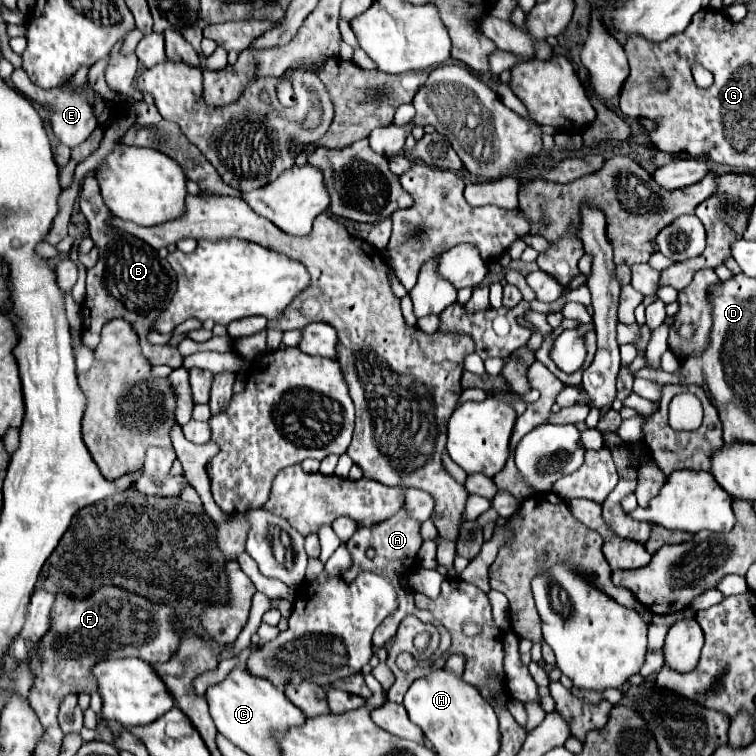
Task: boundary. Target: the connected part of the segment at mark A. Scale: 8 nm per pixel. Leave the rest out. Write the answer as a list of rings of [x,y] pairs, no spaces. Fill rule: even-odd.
[[[401,507],[393,517],[381,521],[381,523],[375,523],[371,527],[365,527],[365,525],[357,525],[357,531],[353,533],[353,537],[347,541],[347,551],[351,553],[351,567],[347,571],[341,573],[343,581],[351,583],[361,571],[365,569],[371,569],[371,571],[379,571],[379,573],[387,573],[387,577],[393,579],[395,583],[395,589],[399,593],[399,601],[401,601],[401,611],[397,611],[395,615],[387,617],[381,627],[377,627],[377,631],[373,633],[373,645],[381,647],[385,645],[397,631],[399,623],[407,617],[407,615],[415,615],[417,613],[417,607],[413,603],[413,591],[409,587],[409,575],[411,571],[417,567],[417,551],[421,549],[423,545],[423,537],[421,537],[421,523],[417,519],[413,519],[405,507]],[[367,547],[373,547],[377,551],[377,555],[373,559],[369,559],[365,555]]]

